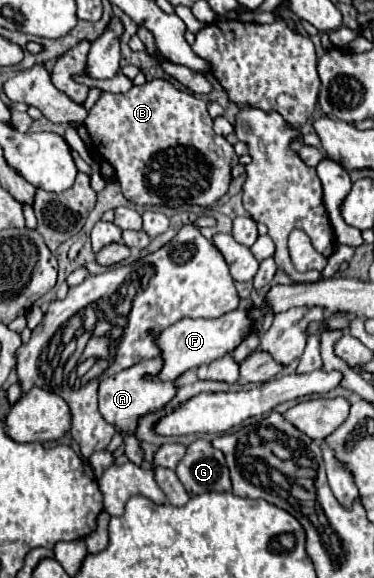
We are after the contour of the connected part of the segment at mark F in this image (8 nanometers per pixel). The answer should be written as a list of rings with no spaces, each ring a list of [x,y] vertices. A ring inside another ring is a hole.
[[[234,309],[222,317],[216,319],[180,319],[174,325],[166,327],[160,333],[154,333],[154,343],[160,349],[162,369],[156,375],[146,375],[146,379],[154,381],[174,381],[178,375],[182,375],[188,369],[196,369],[204,363],[210,363],[226,353],[230,353],[248,333],[250,333],[250,319],[246,315],[246,309]]]

